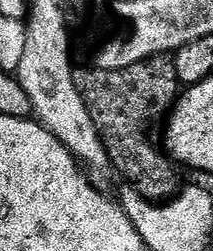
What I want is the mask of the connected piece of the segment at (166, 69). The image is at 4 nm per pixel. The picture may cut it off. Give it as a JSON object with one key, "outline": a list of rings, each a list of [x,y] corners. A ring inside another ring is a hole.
{"outline":[[[159,55],[132,63],[132,67],[79,68],[74,75],[74,85],[80,91],[80,99],[84,99],[84,107],[88,107],[88,115],[92,115],[92,123],[106,148],[113,172],[126,177],[122,179],[155,203],[175,196],[180,189],[179,166],[159,146],[158,150],[150,138],[150,124],[161,122],[180,96],[173,60]]]}

